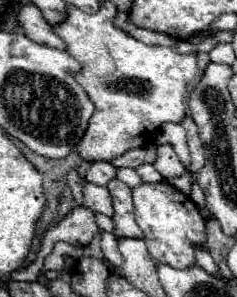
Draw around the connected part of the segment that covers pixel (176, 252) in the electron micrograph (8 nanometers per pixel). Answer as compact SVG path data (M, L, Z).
M166 182L140 184L132 190L132 198L136 222L144 232L144 242L148 246L150 256L158 264L166 264L172 268L192 266L196 262L194 244L202 244L206 240L206 220L202 218L196 204Z

